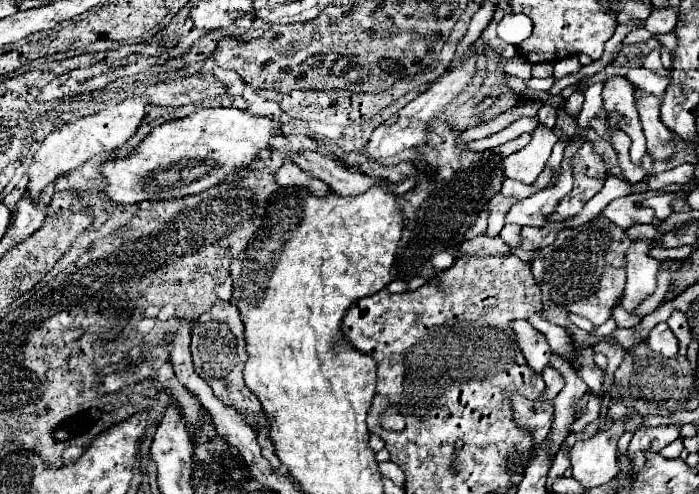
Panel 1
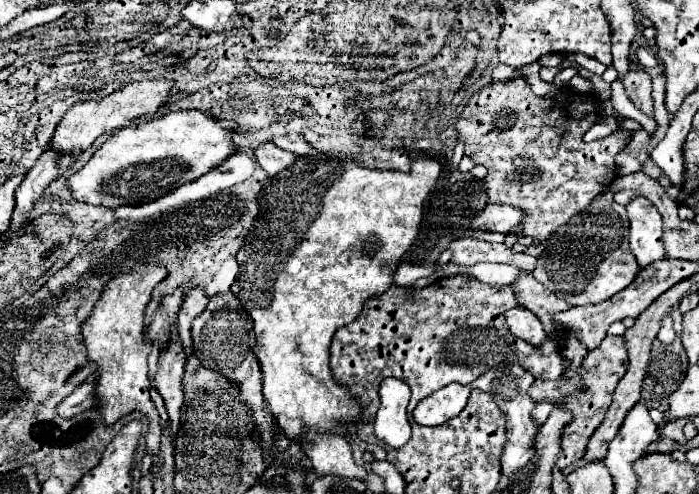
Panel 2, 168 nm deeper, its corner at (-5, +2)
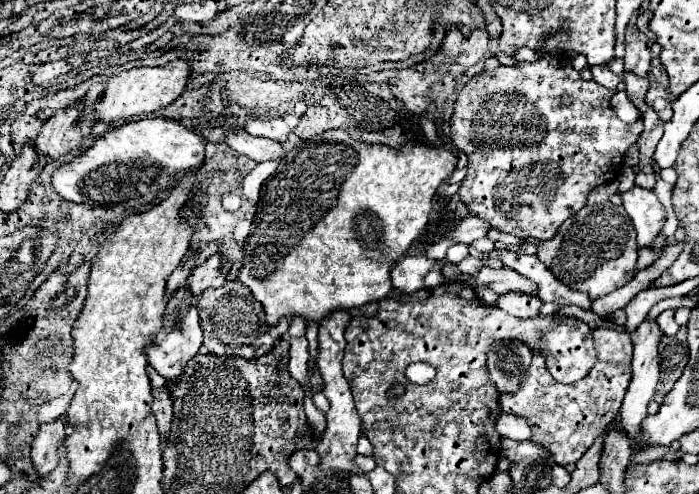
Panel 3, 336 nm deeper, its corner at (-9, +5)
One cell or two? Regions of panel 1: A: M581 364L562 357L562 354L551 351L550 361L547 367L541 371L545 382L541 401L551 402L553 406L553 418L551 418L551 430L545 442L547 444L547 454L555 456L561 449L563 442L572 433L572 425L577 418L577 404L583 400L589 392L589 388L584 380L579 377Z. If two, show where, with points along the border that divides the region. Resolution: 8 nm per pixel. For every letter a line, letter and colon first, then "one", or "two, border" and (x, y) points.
A: two, border (547, 366), (551, 366), (563, 379), (563, 386), (551, 402)

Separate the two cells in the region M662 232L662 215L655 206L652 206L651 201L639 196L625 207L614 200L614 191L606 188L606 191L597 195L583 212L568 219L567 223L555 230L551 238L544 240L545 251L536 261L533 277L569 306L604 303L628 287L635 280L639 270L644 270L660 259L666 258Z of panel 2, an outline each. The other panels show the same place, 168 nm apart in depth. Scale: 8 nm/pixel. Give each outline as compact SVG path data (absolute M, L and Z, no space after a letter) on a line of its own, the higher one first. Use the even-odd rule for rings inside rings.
M606 188L583 212L544 240L545 251L536 261L533 277L569 306L598 305L611 300L635 280L640 270L631 254L628 235L626 207L614 200L611 188Z
M635 197L626 206L629 216L629 248L640 270L666 258L662 239L662 215L651 201Z

